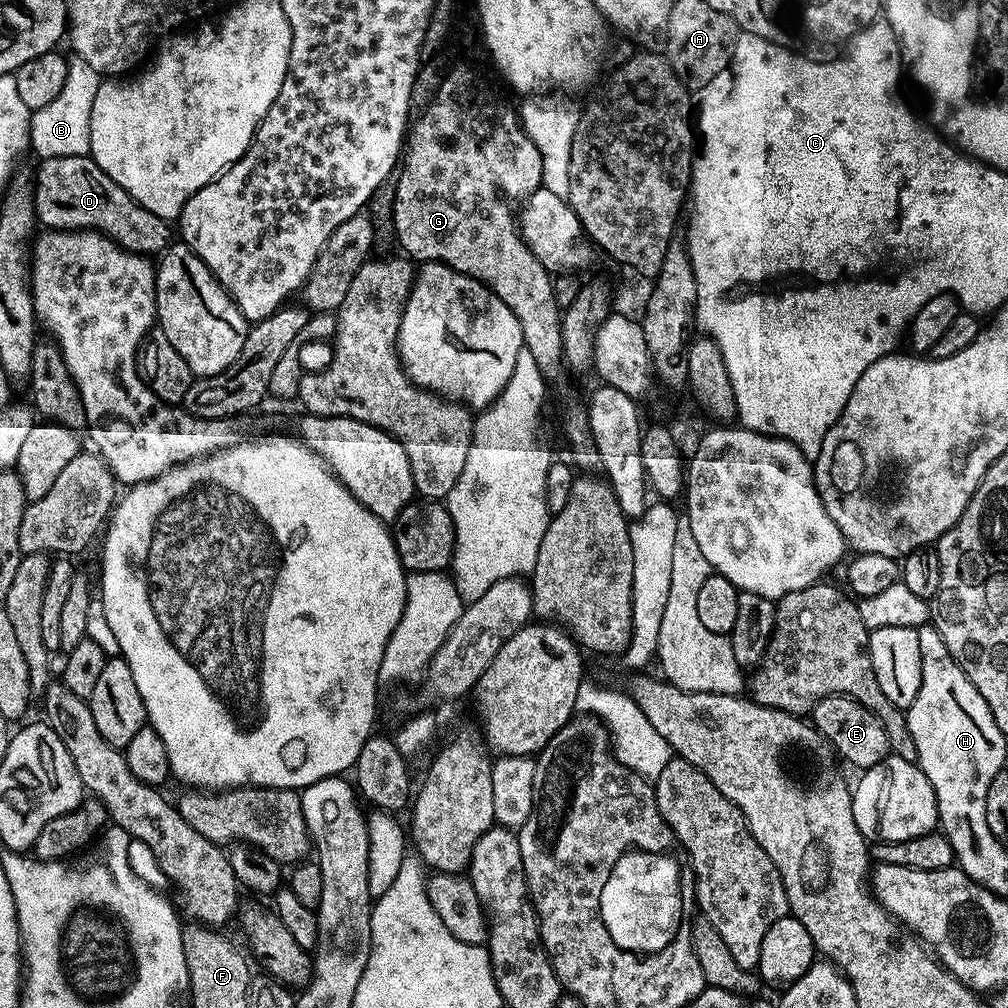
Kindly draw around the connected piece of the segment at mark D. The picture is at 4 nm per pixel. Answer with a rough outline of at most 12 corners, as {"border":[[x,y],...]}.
{"border":[[91,155],[39,161],[36,218],[163,253],[169,221]]}

